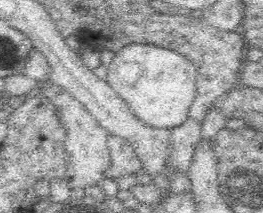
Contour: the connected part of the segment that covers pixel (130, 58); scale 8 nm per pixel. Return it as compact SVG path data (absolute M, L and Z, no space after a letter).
M131 44L115 52L106 81L147 125L173 129L184 122L196 94L197 66L183 54L161 46Z

